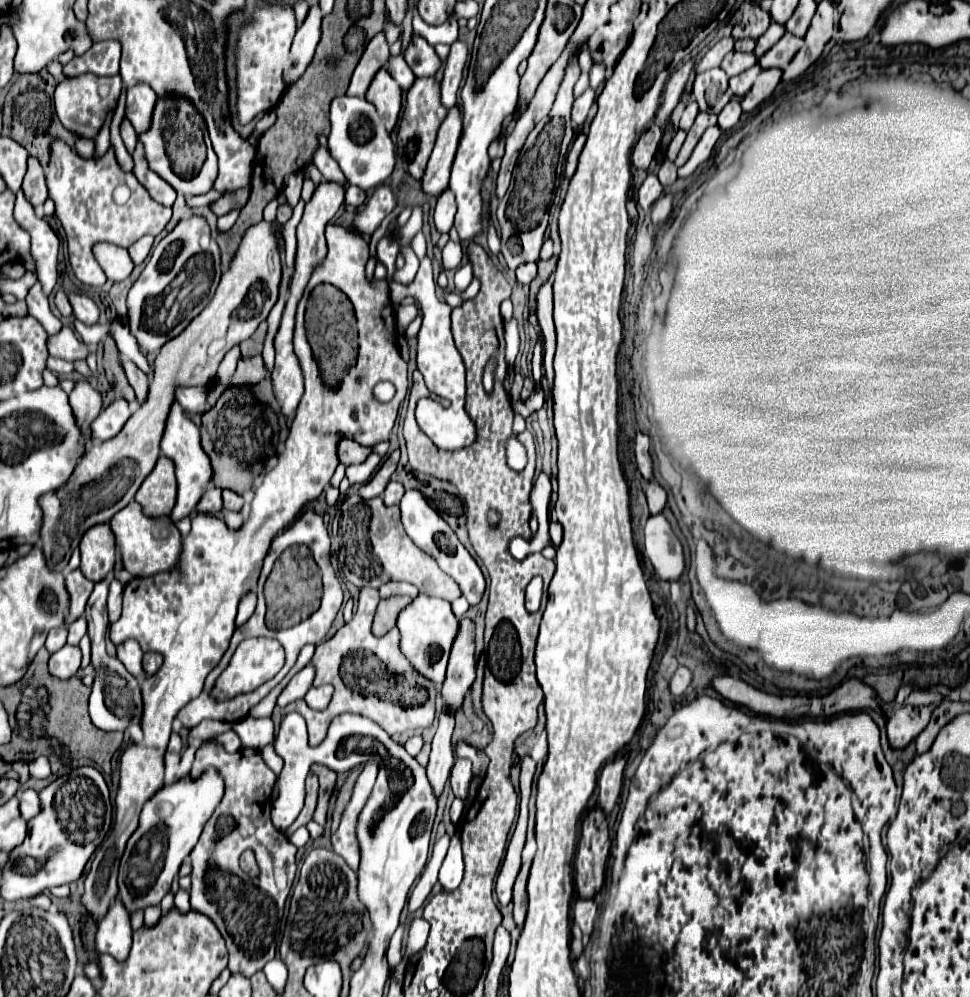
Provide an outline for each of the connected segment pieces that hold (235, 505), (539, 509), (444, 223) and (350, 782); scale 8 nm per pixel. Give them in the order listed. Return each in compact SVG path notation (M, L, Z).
M228 489L222 491L222 499L224 499L224 509L226 511L240 511L242 505L244 505L244 499L238 493L228 491Z
M542 471L534 483L530 501L532 501L532 513L538 517L540 525L548 523L548 499L550 499L550 477Z
M446 189L446 193L440 193L438 203L436 203L436 211L434 211L436 229L440 233L448 233L450 227L452 227L452 223L454 223L454 215L456 215L454 193L450 193L450 189Z
M354 767L354 769L348 773L348 777L346 777L344 785L342 785L342 787L340 787L340 791L338 791L338 799L342 801L342 803L338 803L338 807L342 807L342 805L346 805L346 803L348 803L350 795L352 795L352 787L354 787L354 783L356 783L356 779L358 779L360 771L362 771L362 767Z

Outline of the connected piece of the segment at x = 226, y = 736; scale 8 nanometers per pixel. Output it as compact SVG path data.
M226 731L226 733L222 733L222 735L214 735L214 737L210 737L208 741L214 741L214 743L218 743L218 745L222 745L228 753L240 751L240 739L238 739L238 735L236 735L234 731Z

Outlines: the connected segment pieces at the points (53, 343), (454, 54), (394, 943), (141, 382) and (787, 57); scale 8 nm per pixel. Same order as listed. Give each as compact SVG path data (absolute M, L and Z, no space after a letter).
M62 327L62 331L58 335L48 339L48 351L50 351L50 355L62 357L68 361L86 359L86 355L88 355L88 347L84 343L80 343L68 327Z
M458 39L456 43L452 43L450 55L448 55L448 61L446 61L446 69L444 69L444 79L442 79L442 105L446 109L456 105L458 87L460 87L460 81L462 81L466 57L468 57L466 41Z
M399 925L396 929L394 935L392 936L389 947L386 953L390 968L393 968L402 960L402 939L405 931L405 926Z
M122 361L122 369L124 369L126 377L128 377L128 383L136 391L138 403L144 403L146 391L148 391L148 377L146 377L146 373L142 373L132 361Z
M786 33L770 51L766 51L762 55L762 59L758 61L762 65L762 69L786 69L786 65L792 61L792 57L798 53L798 49L802 47L802 39L794 37L792 33Z

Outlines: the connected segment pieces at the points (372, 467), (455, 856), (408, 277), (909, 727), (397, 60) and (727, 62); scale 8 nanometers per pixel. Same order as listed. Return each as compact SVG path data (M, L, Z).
M372 453L372 455L368 455L368 459L364 463L346 467L346 477L350 479L350 483L360 483L362 485L362 483L370 481L370 477L374 475L378 463L380 463L380 457L376 453Z
M454 835L450 841L450 849L446 853L446 859L440 867L440 879L444 891L454 891L464 877L464 861L462 861L462 846L458 835Z
M400 247L400 253L404 255L404 267L400 269L400 271L396 271L394 273L394 277L392 277L392 281L398 281L398 283L402 283L402 285L408 285L414 277L416 277L416 271L418 271L418 257L414 255L414 251L412 249L408 249L408 247Z
M904 685L896 699L894 699L894 713L886 719L886 733L888 743L892 749L904 749L910 741L914 741L920 731L928 725L930 713L934 707L912 707L906 703L908 693L912 693L912 687Z
M402 53L390 57L390 61L388 61L388 71L390 71L390 75L400 83L402 91L406 91L406 89L414 83L414 79L416 79L414 73L408 69L408 65L406 65Z
M730 51L726 57L724 57L724 61L722 61L722 69L726 71L726 75L738 75L738 73L742 73L742 71L746 71L748 67L752 67L752 65L756 65L756 57L754 57L754 53L738 53L738 51Z

